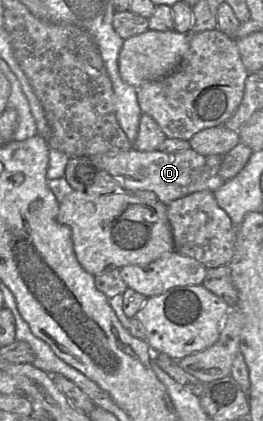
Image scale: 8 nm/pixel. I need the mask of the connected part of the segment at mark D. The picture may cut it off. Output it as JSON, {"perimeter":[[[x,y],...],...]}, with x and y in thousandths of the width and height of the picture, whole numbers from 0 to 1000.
{"perimeter":[[[502,352],[456,363],[403,363],[335,371],[365,392],[426,416],[468,451],[555,451],[593,461],[605,477],[639,487],[662,475],[757,454],[817,456],[859,430],[806,406],[787,392],[779,371],[730,352],[662,363],[532,359]]]}

